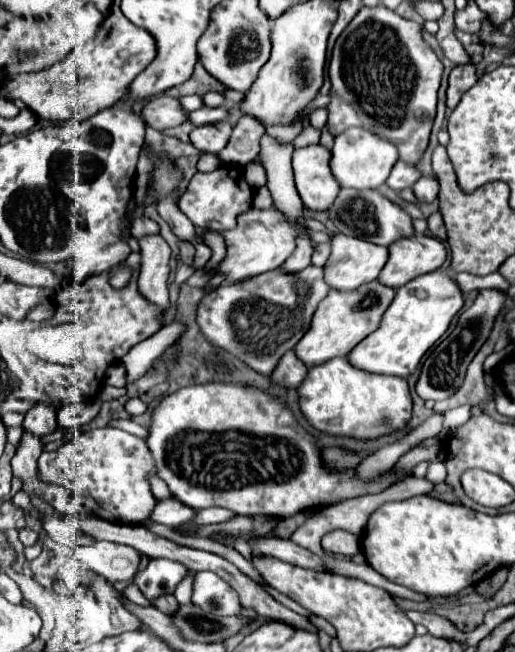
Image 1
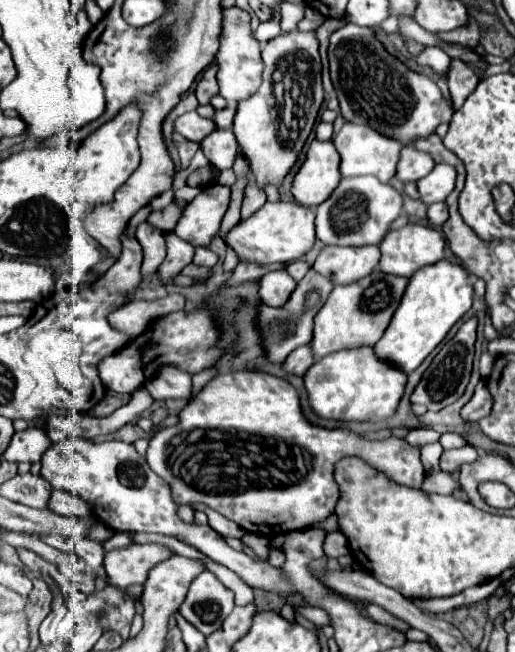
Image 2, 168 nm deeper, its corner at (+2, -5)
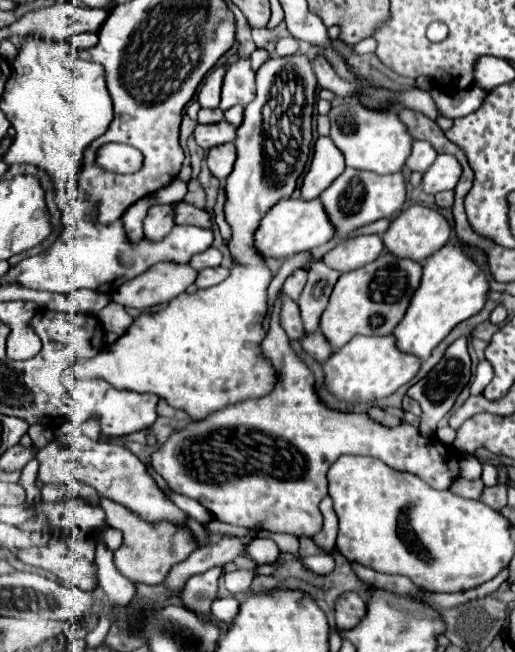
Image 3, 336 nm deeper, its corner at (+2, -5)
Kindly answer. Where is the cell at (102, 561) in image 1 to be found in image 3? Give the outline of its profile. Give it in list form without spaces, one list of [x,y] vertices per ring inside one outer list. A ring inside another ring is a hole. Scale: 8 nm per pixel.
[[[100,499],[100,507],[104,509],[107,524],[123,533],[122,547],[114,551],[114,565],[126,579],[130,579],[136,585],[138,583],[146,583],[146,585],[162,583],[164,575],[168,573],[168,567],[172,567],[178,561],[184,561],[198,547],[190,539],[188,527],[176,527],[170,523],[158,523],[158,525],[144,523],[128,509],[120,507],[118,503],[110,503],[108,499]],[[134,545],[140,545],[140,549],[134,549]]]

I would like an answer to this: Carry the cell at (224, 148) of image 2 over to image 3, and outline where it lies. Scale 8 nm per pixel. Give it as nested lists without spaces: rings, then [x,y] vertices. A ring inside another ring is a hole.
[[[224,143],[216,145],[208,151],[208,169],[212,171],[214,177],[224,181],[232,173],[232,163],[236,161],[236,149],[234,143]]]

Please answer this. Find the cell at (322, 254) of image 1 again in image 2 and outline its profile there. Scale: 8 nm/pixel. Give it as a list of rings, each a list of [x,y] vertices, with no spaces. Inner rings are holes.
[[[294,261],[294,263],[290,263],[290,265],[286,267],[288,275],[290,275],[294,281],[300,281],[300,279],[308,273],[308,269],[310,269],[310,265],[304,263],[304,261]]]

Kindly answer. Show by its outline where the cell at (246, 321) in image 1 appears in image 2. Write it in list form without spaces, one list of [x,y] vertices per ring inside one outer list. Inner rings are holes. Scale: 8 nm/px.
[[[314,269],[308,271],[308,275],[298,283],[298,287],[294,289],[292,297],[288,299],[288,303],[280,309],[272,309],[272,307],[262,307],[260,315],[258,315],[258,325],[262,329],[264,335],[264,345],[268,349],[268,357],[270,361],[284,361],[296,347],[300,345],[308,345],[312,341],[312,327],[314,327],[314,315],[322,309],[322,305],[326,303],[330,291],[334,289],[332,281],[328,281],[324,275],[316,273]]]

